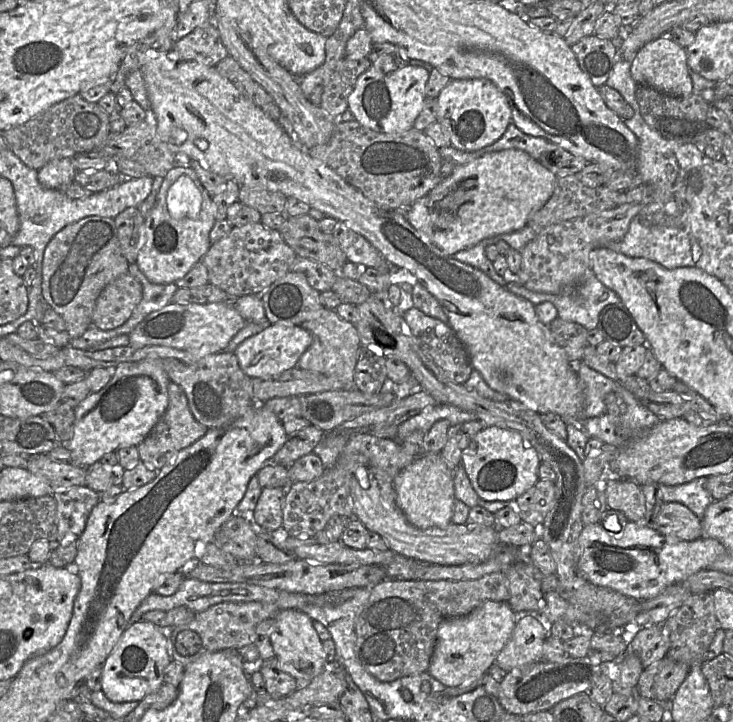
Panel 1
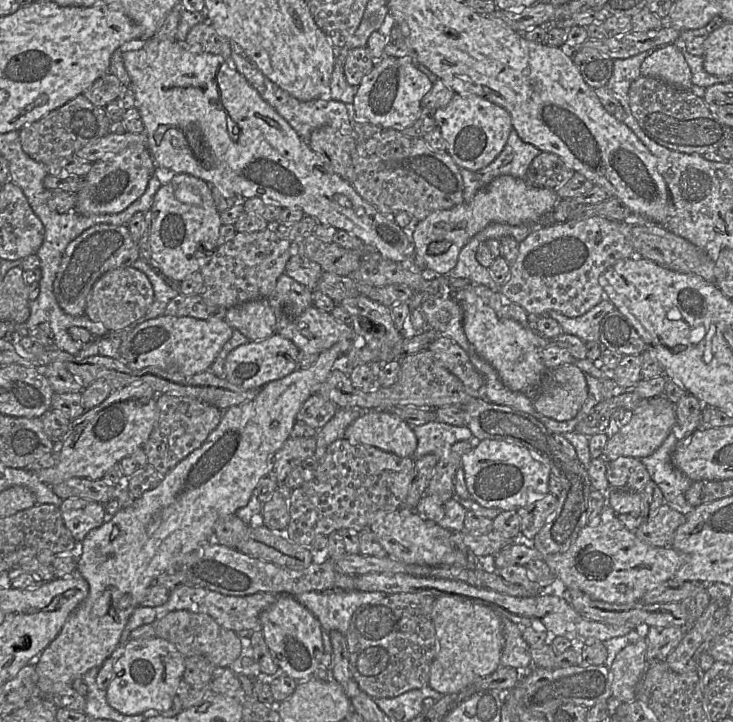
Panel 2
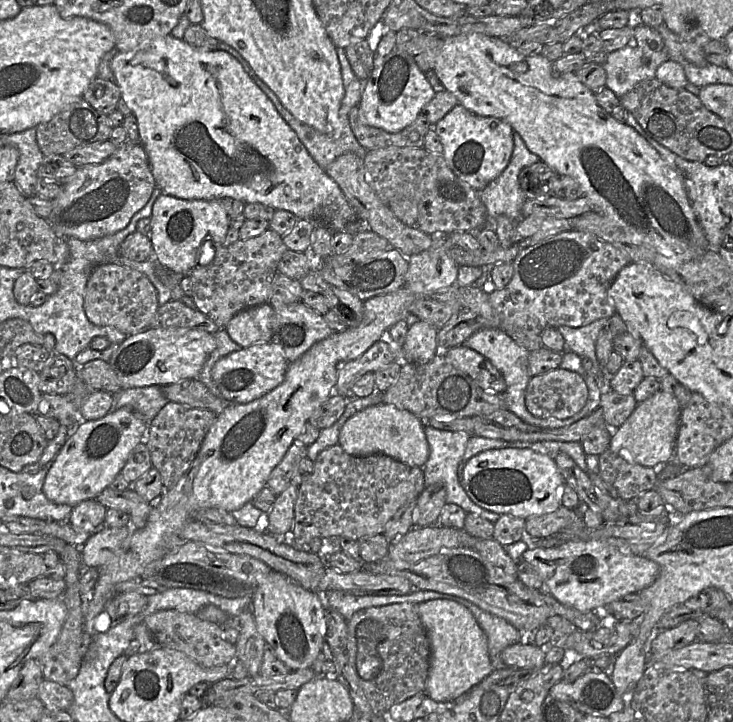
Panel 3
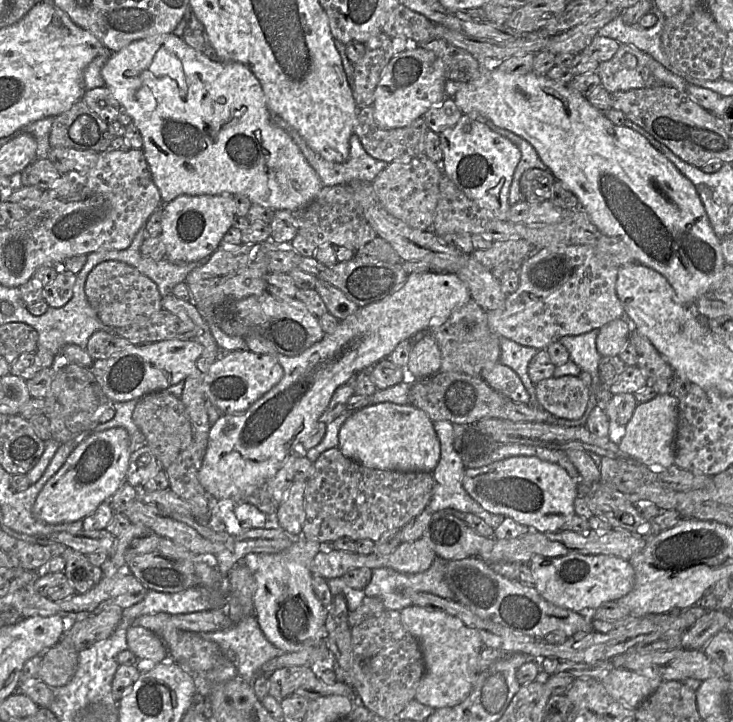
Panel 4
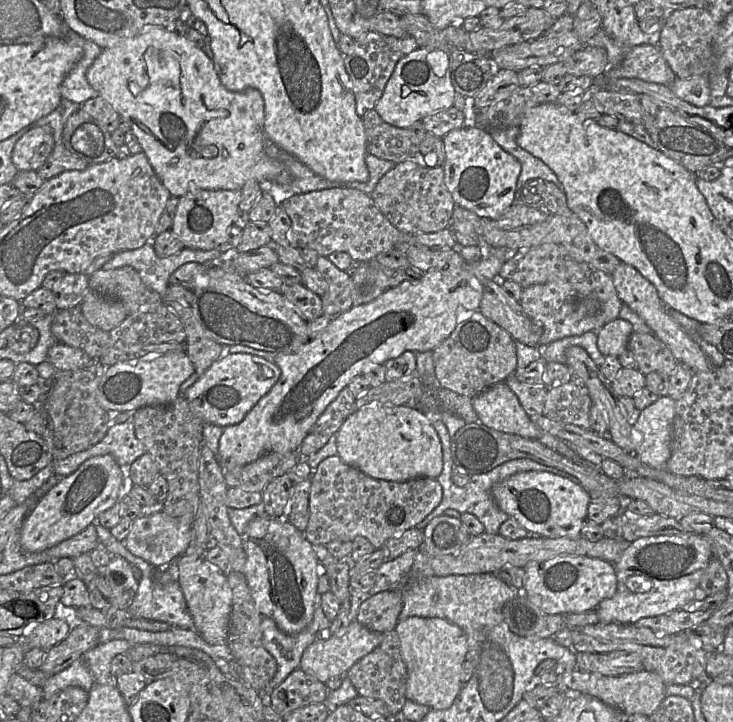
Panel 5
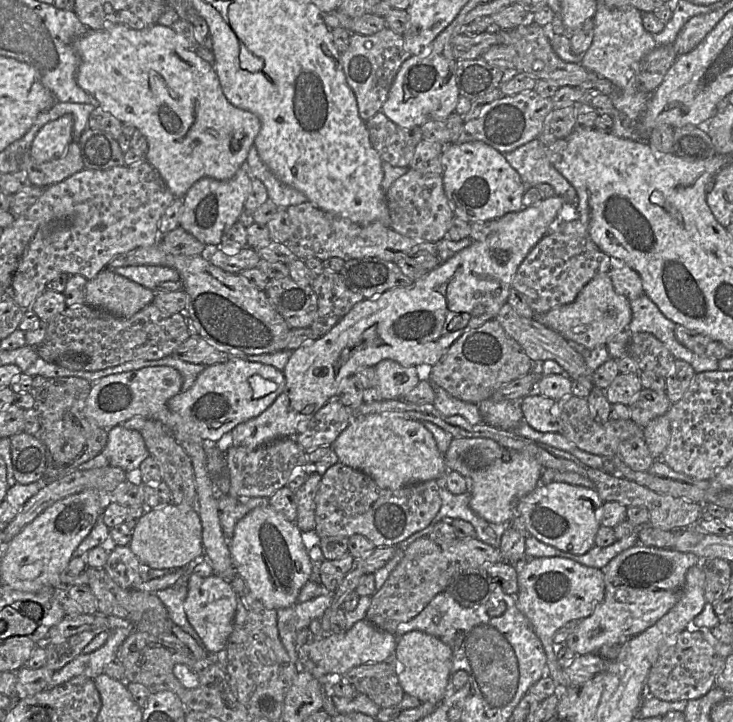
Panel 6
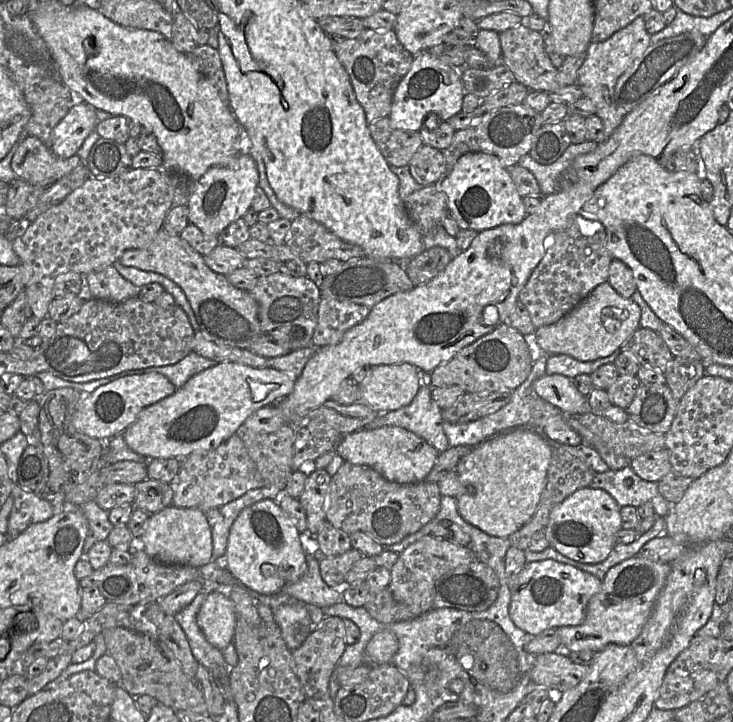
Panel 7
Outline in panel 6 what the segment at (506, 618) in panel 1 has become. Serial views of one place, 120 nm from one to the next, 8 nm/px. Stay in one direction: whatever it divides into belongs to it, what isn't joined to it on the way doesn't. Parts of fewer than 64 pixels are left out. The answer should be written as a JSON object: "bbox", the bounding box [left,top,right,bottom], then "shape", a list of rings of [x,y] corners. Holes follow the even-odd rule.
{"bbox":[395,631,452,704],"shape":[[[410,631],[398,637],[395,648],[396,672],[404,693],[421,702],[439,704],[448,690],[452,668],[452,651],[437,637],[421,631]]]}

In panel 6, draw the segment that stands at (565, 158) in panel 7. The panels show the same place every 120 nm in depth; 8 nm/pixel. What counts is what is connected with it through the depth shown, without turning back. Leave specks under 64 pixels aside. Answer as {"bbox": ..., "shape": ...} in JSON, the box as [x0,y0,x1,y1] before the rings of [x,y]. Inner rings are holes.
{"bbox":[504,138,577,208],"shape":[[[536,138],[504,156],[519,173],[525,187],[549,184],[555,195],[561,197],[571,208],[577,201],[576,190],[555,168],[555,162],[561,159],[566,146],[566,139],[545,146]]]}

